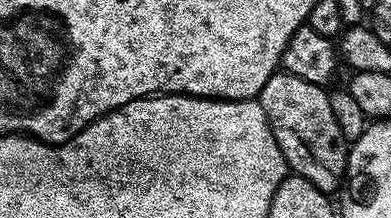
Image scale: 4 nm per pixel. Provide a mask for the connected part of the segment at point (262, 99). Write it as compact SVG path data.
M278 70L267 81L267 85L263 85L259 96L259 105L265 114L264 122L269 123L275 133L275 141L283 153L288 170L292 174L301 175L307 181L311 181L311 185L315 185L315 189L326 193L336 192L345 178L347 141L339 133L335 113L331 113L329 91L311 81L303 81L303 77L295 77L291 73Z

